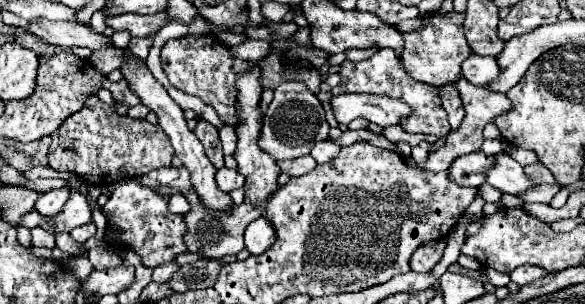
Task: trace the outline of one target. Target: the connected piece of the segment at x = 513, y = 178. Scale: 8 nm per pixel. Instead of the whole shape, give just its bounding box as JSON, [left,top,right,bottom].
[488,153,536,195]

